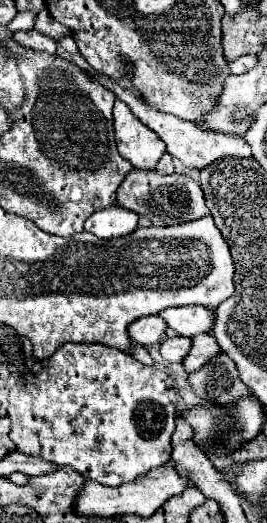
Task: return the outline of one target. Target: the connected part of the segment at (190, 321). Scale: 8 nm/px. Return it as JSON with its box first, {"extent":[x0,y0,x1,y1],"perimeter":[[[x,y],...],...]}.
{"extent":[160,306,214,338],"perimeter":[[[202,306],[166,308],[166,312],[160,312],[160,316],[172,330],[188,338],[210,332],[214,328],[214,314]]]}

